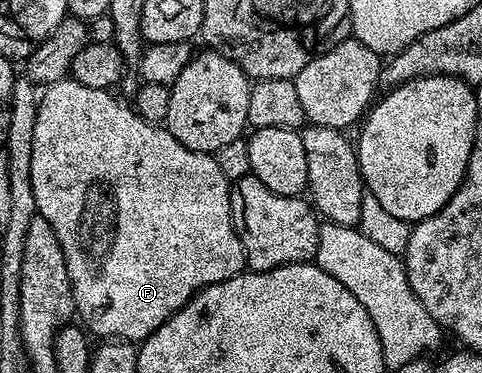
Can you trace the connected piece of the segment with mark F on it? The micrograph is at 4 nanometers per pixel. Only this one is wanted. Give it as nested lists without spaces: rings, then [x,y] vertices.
[[[70,77],[50,84],[42,92],[37,109],[37,125],[33,125],[33,197],[36,212],[45,217],[49,225],[53,225],[53,233],[57,233],[57,241],[65,253],[65,269],[69,269],[78,322],[92,336],[100,335],[98,338],[103,341],[142,341],[167,322],[175,312],[190,303],[191,298],[198,295],[203,288],[212,287],[214,283],[223,283],[234,275],[244,274],[247,254],[231,219],[232,184],[225,177],[225,173],[221,173],[221,165],[217,165],[214,154],[194,152],[193,149],[186,148],[165,126],[146,123],[137,114],[134,106],[127,104],[126,107],[122,98],[114,99],[111,95],[114,94],[110,90],[89,89],[89,85],[81,85]]]

